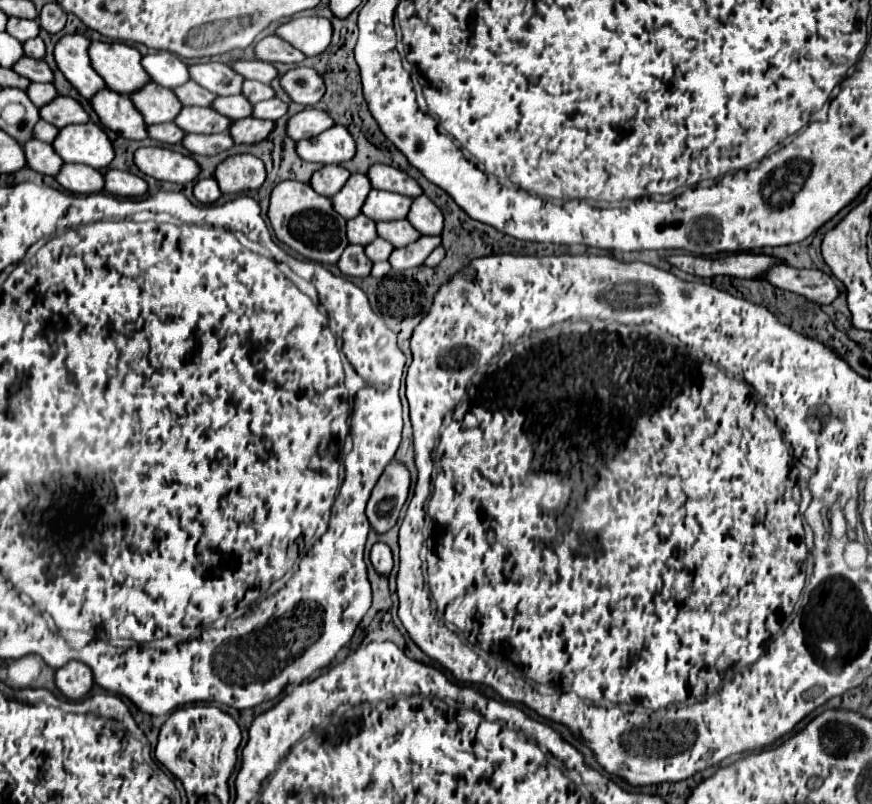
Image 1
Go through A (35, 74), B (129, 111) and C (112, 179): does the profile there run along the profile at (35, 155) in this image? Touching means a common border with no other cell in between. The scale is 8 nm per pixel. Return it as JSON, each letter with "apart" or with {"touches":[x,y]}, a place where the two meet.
{"A":"apart","B":"apart","C":"apart"}

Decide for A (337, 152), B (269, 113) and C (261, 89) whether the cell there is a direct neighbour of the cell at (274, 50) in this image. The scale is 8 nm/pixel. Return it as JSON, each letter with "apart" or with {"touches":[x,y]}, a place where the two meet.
{"A":"apart","B":"apart","C":"apart"}

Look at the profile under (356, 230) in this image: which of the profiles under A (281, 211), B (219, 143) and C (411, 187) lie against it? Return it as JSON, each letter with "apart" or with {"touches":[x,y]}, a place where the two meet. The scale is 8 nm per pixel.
{"A":{"touches":[345,233]},"B":"apart","C":"apart"}

